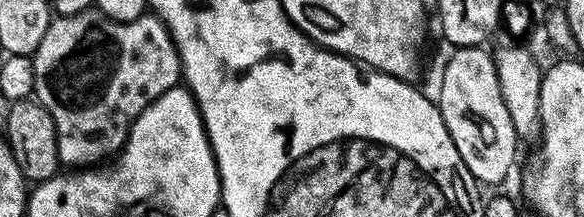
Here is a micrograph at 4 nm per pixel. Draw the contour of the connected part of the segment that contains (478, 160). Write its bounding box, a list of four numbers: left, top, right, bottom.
[436,46,520,186]

